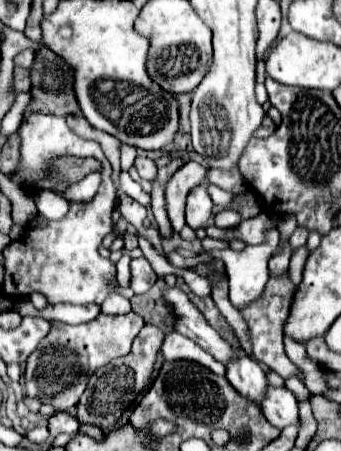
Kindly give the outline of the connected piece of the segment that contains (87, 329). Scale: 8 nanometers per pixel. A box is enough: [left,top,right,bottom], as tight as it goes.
[26,312,142,410]

